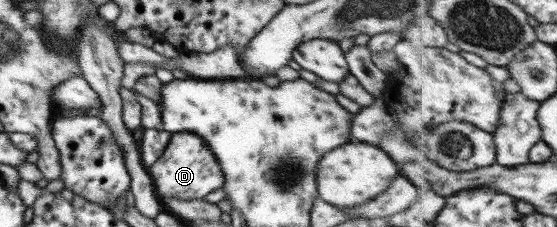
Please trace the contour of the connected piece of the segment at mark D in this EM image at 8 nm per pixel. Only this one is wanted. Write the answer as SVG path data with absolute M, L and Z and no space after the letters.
M190 131L171 134L170 141L162 156L147 168L153 179L158 196L176 197L176 199L203 199L206 194L216 191L224 184L224 173L200 135Z

